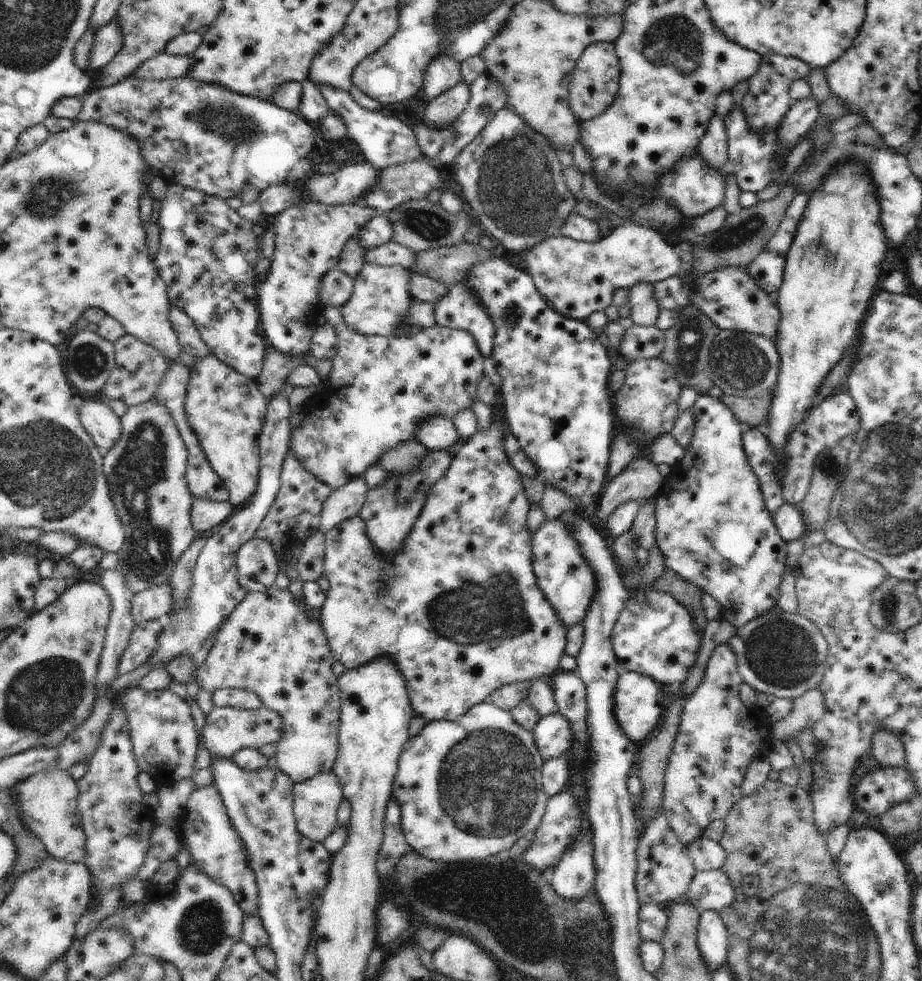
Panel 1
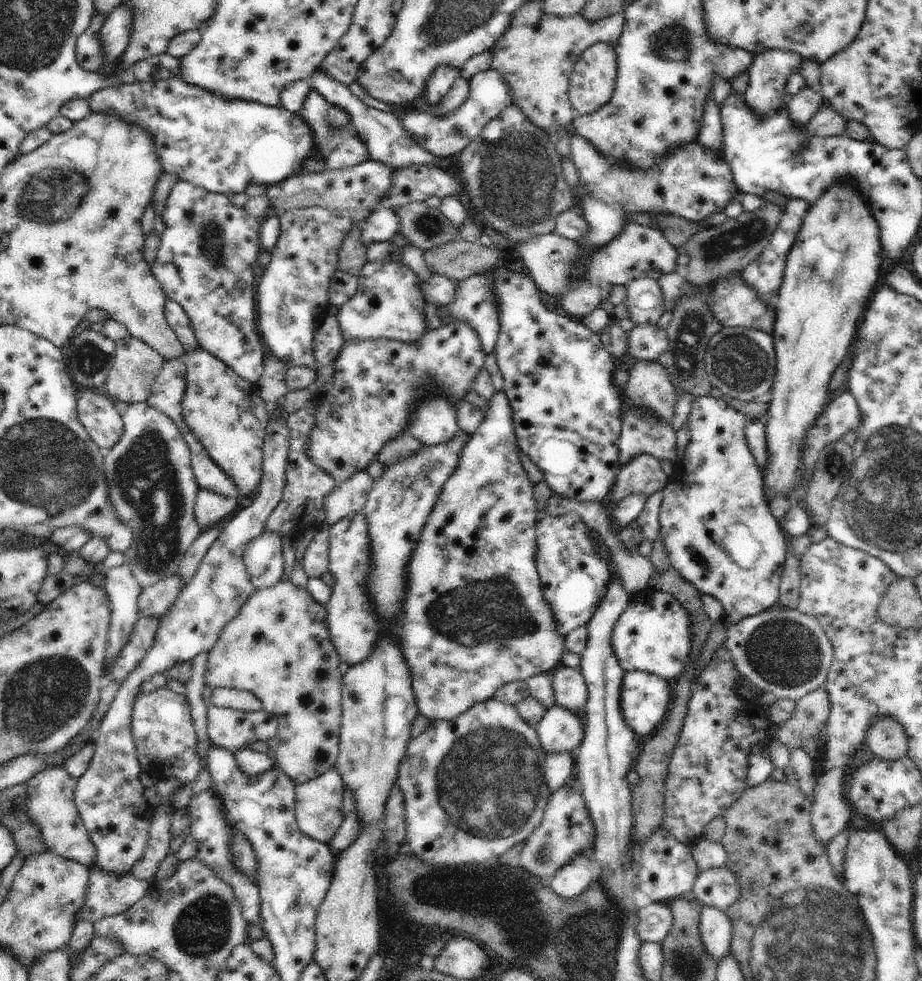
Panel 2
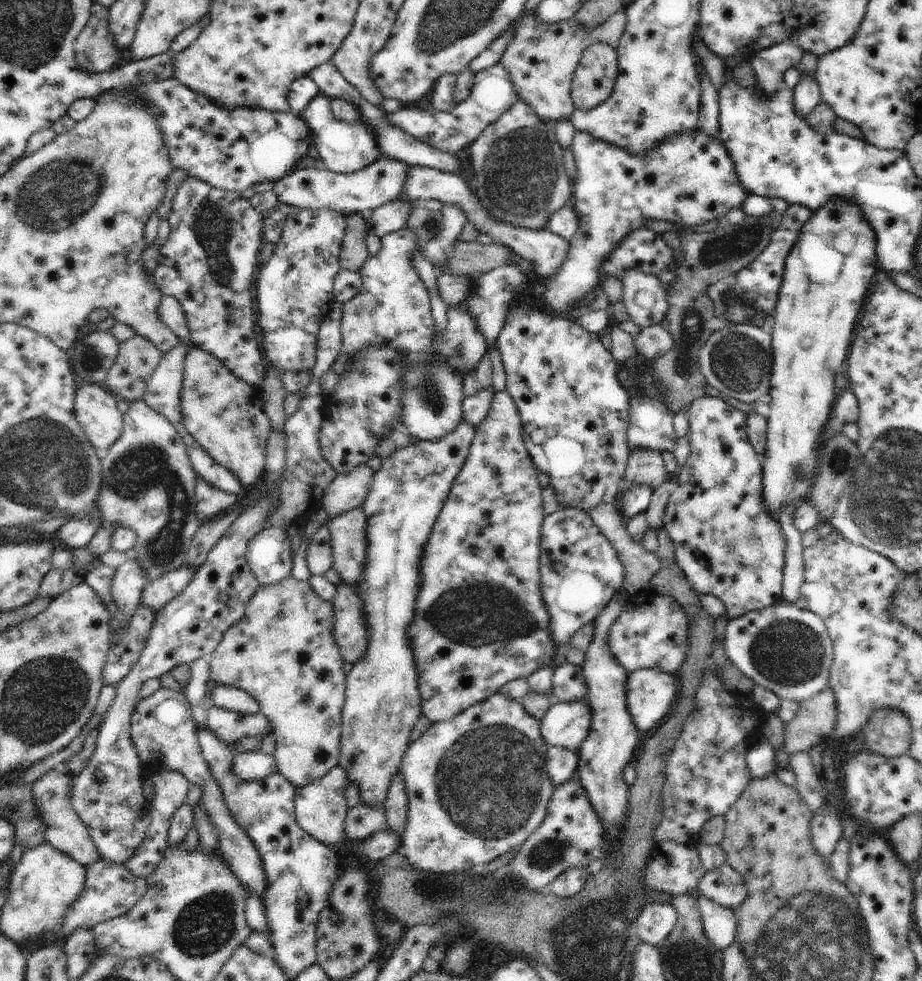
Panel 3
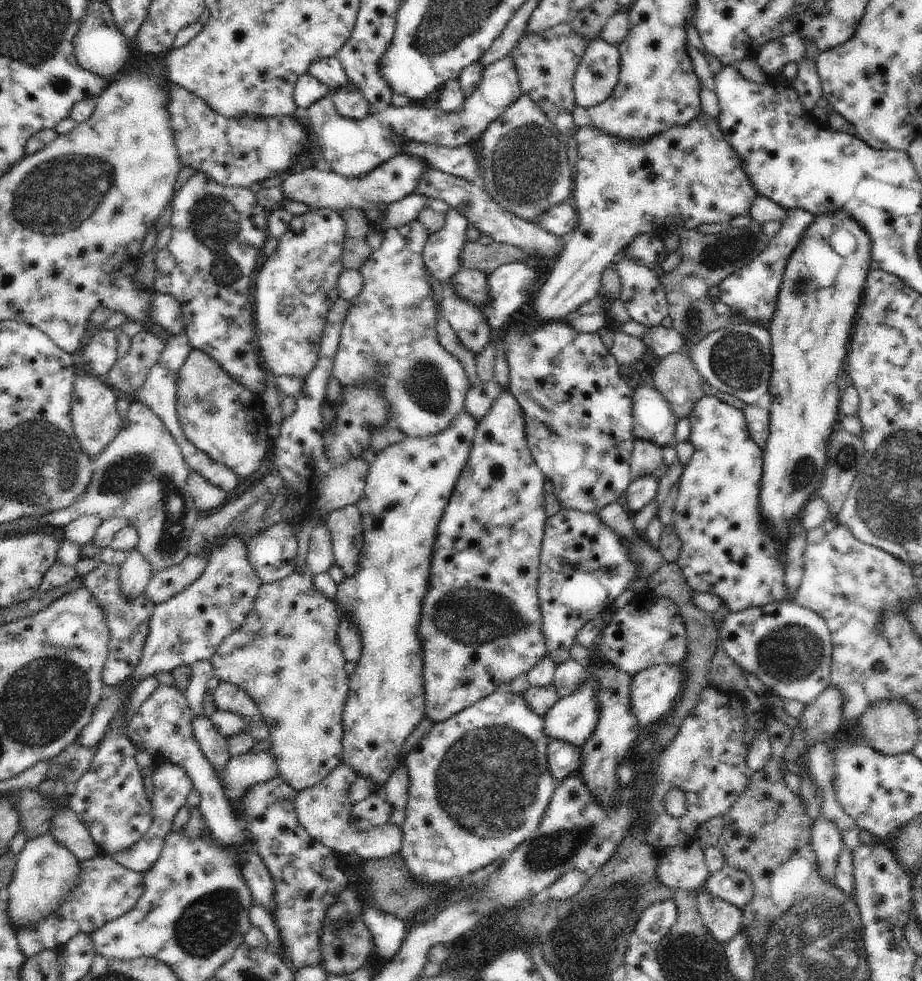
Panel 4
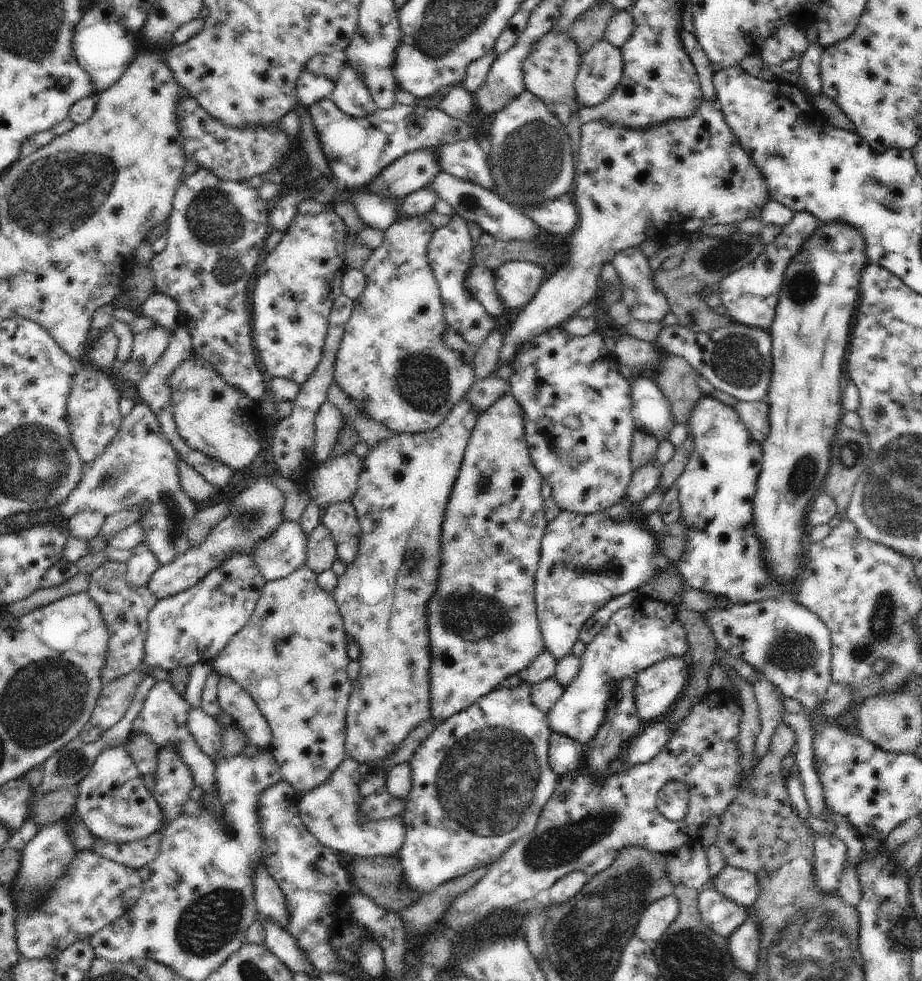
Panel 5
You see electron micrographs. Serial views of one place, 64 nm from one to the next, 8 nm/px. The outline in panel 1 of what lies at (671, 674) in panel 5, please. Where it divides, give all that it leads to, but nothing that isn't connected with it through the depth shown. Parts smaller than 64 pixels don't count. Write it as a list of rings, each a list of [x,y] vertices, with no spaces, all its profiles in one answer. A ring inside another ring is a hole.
[[[628,671],[622,674],[614,688],[614,716],[622,732],[630,738],[630,742],[638,745],[640,740],[644,743],[656,732],[658,722],[664,712],[663,686],[658,684],[654,678]]]

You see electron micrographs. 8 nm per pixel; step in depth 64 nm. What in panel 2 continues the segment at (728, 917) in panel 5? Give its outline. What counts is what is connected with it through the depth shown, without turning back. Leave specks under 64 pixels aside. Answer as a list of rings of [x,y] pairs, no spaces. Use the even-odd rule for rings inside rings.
[[[704,906],[700,915],[700,938],[708,954],[720,962],[730,954],[732,940],[732,922],[723,910]]]

